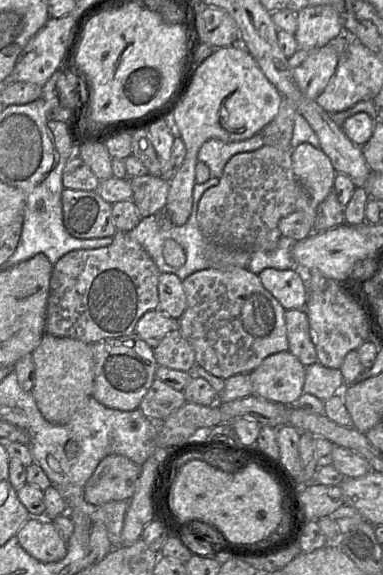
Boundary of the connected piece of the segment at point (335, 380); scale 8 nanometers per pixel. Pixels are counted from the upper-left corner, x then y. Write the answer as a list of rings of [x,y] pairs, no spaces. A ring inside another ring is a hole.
[[[318,361],[306,367],[303,393],[326,401],[335,394],[339,394],[344,387],[344,379],[340,369],[327,368]]]

